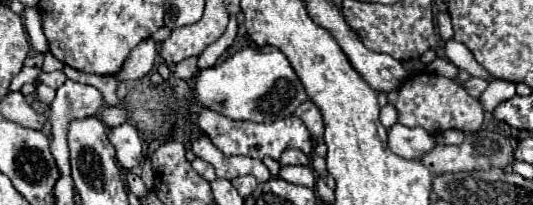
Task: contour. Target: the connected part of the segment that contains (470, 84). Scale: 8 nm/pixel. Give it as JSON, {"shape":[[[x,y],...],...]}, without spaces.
{"shape":[[[472,77],[470,81],[464,83],[464,89],[474,97],[474,99],[480,99],[480,95],[484,93],[484,89],[488,87],[488,81],[484,79],[478,79],[478,77]]]}

